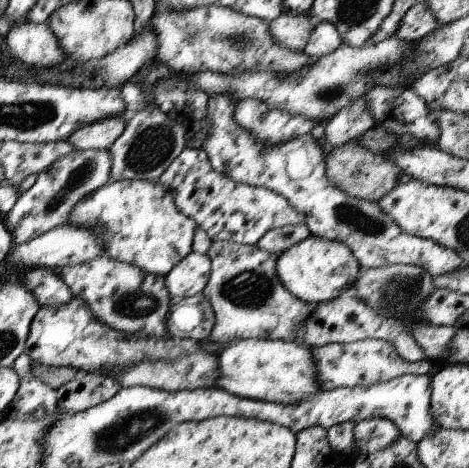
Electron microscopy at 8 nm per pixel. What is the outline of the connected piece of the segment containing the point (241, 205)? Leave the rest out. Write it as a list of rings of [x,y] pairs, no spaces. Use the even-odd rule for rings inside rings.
[[[184,147],[155,183],[171,190],[175,208],[191,218],[212,241],[233,241],[251,246],[269,229],[304,222],[304,216],[293,209],[281,195],[263,186],[238,183],[224,174],[216,173],[201,148]]]

